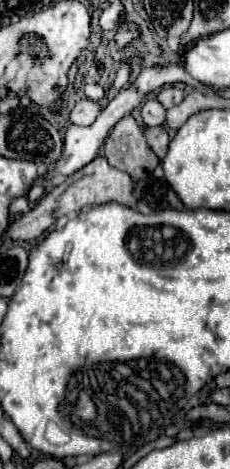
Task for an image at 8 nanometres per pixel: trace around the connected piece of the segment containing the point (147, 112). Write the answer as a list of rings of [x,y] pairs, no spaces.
[[[158,99],[146,101],[144,107],[142,107],[142,111],[140,111],[140,115],[142,115],[142,121],[146,125],[150,125],[150,127],[164,125],[164,121],[166,121],[166,109],[162,107],[162,103]]]

